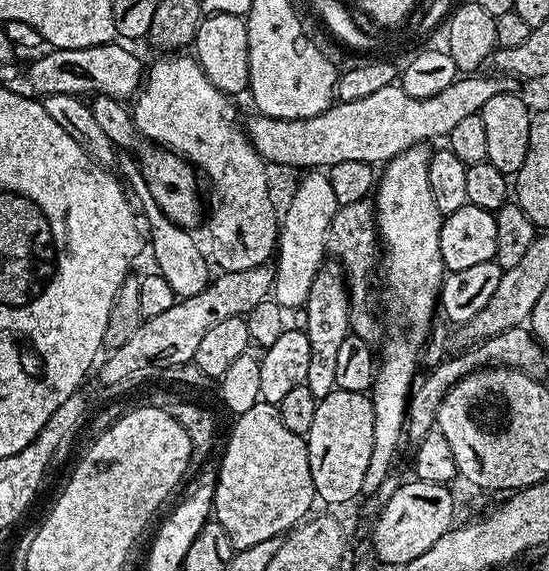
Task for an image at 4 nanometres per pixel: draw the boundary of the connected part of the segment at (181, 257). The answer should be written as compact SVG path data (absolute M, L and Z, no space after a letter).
M132 169L128 175L128 181L142 207L146 223L148 225L148 245L152 247L152 255L158 265L157 270L171 285L175 296L186 298L195 296L202 292L212 277L209 260L205 252L198 247L193 235L189 230L178 227L164 214L156 205L155 198L148 191L146 182L142 174L136 169Z

